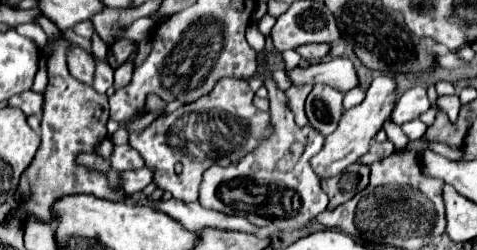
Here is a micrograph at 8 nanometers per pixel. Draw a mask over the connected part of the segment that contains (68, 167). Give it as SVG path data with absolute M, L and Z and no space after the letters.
M59 40L59 44L49 50L49 84L45 90L45 106L43 106L43 116L41 116L41 146L39 152L35 154L33 164L23 172L21 184L19 184L19 194L27 196L27 206L21 208L17 206L17 216L25 220L27 216L37 216L43 222L49 222L51 216L51 206L55 200L59 200L65 194L95 194L97 198L107 198L107 200L121 200L117 194L109 188L107 178L99 176L97 172L89 172L83 166L75 164L75 158L79 152L93 152L93 146L101 142L107 136L107 118L109 118L109 104L107 96L95 92L91 86L75 80L69 70L67 70L67 40Z

